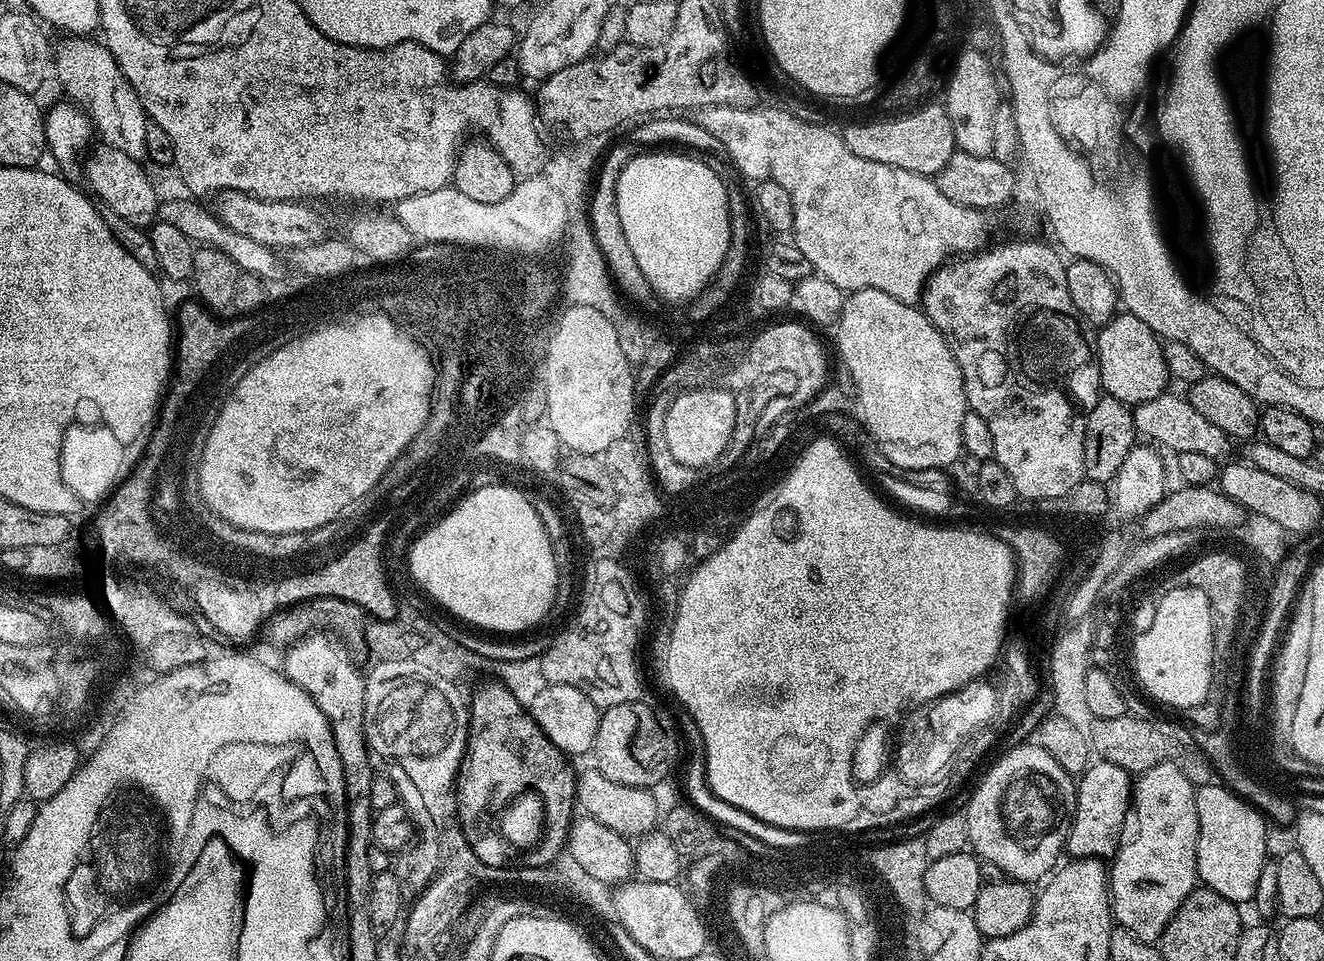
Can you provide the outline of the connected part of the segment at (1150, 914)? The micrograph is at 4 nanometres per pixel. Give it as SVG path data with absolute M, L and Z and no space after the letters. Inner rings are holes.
M1164 762L1135 777L1120 847L1110 860L1110 891L1115 923L1139 940L1159 941L1178 906L1182 906L1197 883L1196 790L1176 762Z

